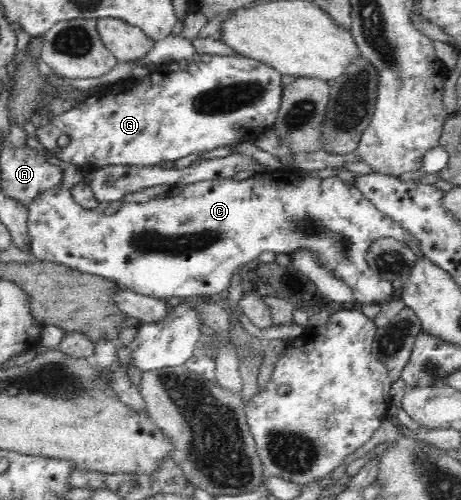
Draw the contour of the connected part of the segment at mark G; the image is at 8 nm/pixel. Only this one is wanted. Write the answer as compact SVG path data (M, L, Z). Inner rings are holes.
M238 52L228 55L210 55L208 53L200 55L194 53L186 59L159 65L158 71L149 73L148 76L142 77L142 79L130 77L88 93L72 109L66 112L59 111L56 117L52 117L52 119L44 120L44 122L40 123L39 127L36 128L36 135L40 143L46 147L50 154L53 154L56 158L64 162L79 165L82 169L82 174L88 174L92 170L96 171L107 165L156 166L163 161L176 161L176 159L192 155L192 153L214 151L214 149L220 149L220 147L233 147L233 145L244 143L244 141L254 142L258 135L262 135L262 132L272 127L272 123L274 123L277 118L284 93L282 77L284 77L284 75L279 69L266 64L266 62L262 60L256 60L256 58L245 56ZM61 136L67 136L69 138L68 143L65 146L59 144L59 138Z

